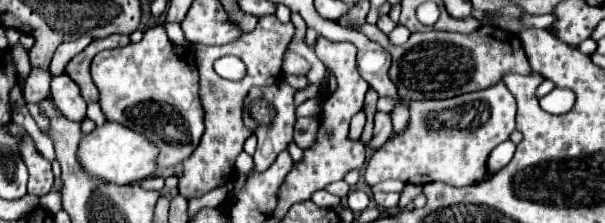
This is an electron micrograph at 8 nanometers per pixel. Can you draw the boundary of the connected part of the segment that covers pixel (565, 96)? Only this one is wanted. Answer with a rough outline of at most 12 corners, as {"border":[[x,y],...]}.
{"border":[[553,88],[539,100],[551,114],[565,114],[575,104],[575,94]]}

